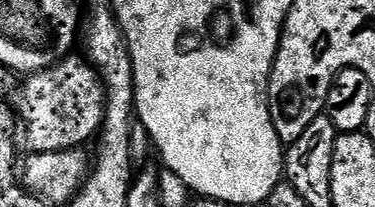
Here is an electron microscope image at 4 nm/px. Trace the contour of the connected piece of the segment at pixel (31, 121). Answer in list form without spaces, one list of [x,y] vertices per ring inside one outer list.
[[[68,57],[30,76],[19,95],[18,114],[27,126],[27,143],[35,153],[82,148],[98,136],[107,108],[107,91],[86,58]]]

